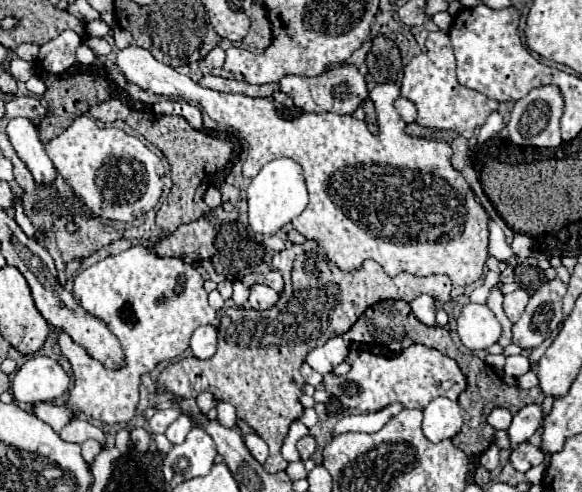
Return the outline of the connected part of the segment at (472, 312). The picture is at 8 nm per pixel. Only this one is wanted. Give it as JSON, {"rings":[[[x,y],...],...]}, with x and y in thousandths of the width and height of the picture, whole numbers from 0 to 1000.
{"rings":[[[801,616],[794,624],[784,673],[790,693],[811,713],[838,709],[863,681],[852,640],[835,620],[821,616]]]}

